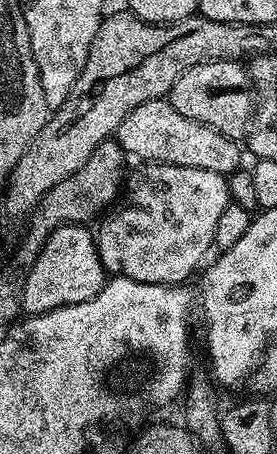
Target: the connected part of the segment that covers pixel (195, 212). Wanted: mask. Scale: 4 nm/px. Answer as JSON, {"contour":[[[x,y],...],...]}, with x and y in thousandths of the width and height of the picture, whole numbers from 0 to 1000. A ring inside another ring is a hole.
{"contour":[[[542,357],[480,379],[455,390],[451,412],[422,447],[354,487],[361,493],[343,520],[343,544],[357,548],[375,601],[458,608],[469,617],[527,626],[657,628],[675,621],[661,617],[700,604],[704,588],[736,579],[733,562],[765,553],[783,487],[798,471],[812,471],[827,447],[819,390],[755,374]]]}

